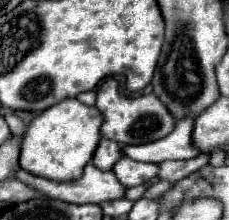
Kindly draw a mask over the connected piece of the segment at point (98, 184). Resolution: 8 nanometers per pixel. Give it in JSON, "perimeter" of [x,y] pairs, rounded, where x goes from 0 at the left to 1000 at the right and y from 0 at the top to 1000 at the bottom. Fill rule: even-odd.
{"perimeter":[[[376,745],[349,809],[297,818],[297,827],[236,827],[210,809],[166,809],[96,764],[79,764],[70,809],[192,891],[314,918],[314,927],[428,927],[454,909],[533,900],[550,873],[550,855],[515,827],[515,809],[489,782],[410,773],[410,755],[393,745]]]}

